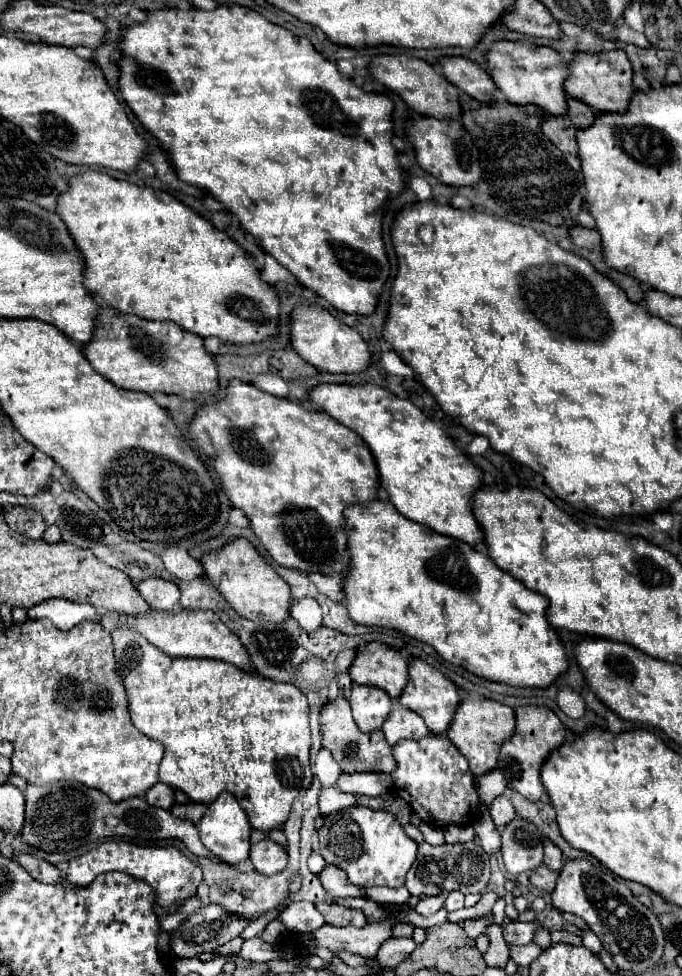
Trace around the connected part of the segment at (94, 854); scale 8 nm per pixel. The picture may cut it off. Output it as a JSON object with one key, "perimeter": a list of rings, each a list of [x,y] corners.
{"perimeter":[[[120,839],[107,840],[92,850],[88,850],[86,854],[72,858],[66,880],[82,888],[82,886],[88,886],[98,874],[104,874],[104,872],[126,872],[134,878],[148,882],[156,890],[156,902],[162,908],[168,908],[170,912],[176,912],[174,910],[176,902],[184,902],[186,898],[194,896],[198,884],[202,882],[202,868],[190,858],[186,858],[178,848],[174,846],[164,846],[164,848],[136,846],[136,844]]]}

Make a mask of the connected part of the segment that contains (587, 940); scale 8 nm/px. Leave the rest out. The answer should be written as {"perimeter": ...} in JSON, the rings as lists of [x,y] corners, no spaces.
{"perimeter":[[[586,930],[586,932],[582,934],[582,940],[584,940],[584,946],[586,946],[588,950],[592,950],[596,956],[602,952],[602,942],[596,938],[596,934],[594,934],[594,932]]]}

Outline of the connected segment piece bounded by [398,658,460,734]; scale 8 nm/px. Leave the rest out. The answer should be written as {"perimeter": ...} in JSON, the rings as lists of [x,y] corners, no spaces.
{"perimeter":[[[412,660],[410,666],[408,666],[408,684],[404,688],[404,692],[400,694],[398,702],[410,710],[414,710],[418,716],[424,718],[428,730],[432,734],[440,734],[440,732],[446,732],[450,722],[452,722],[452,716],[454,716],[454,710],[460,702],[460,696],[458,696],[458,688],[440,672],[436,670],[434,666],[430,666],[428,662],[424,660]]]}

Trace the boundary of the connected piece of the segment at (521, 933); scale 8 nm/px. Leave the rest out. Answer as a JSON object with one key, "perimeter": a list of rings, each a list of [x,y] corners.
{"perimeter":[[[532,920],[532,922],[510,922],[504,928],[504,940],[508,944],[516,944],[516,946],[526,946],[530,942],[534,942],[536,932],[540,930],[540,922]]]}

